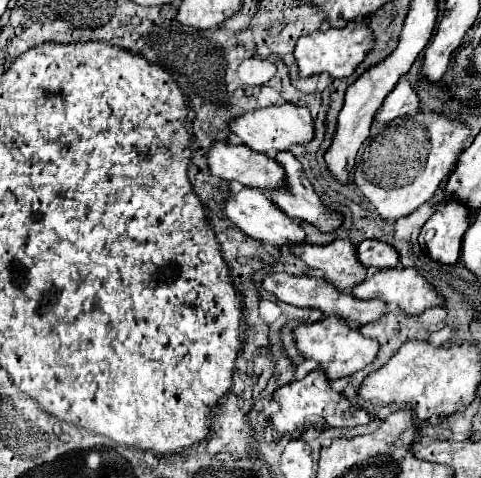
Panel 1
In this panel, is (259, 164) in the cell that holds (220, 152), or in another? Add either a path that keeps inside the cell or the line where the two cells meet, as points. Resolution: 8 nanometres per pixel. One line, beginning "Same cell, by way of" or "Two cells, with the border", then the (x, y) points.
Same cell, by way of (239, 164)

